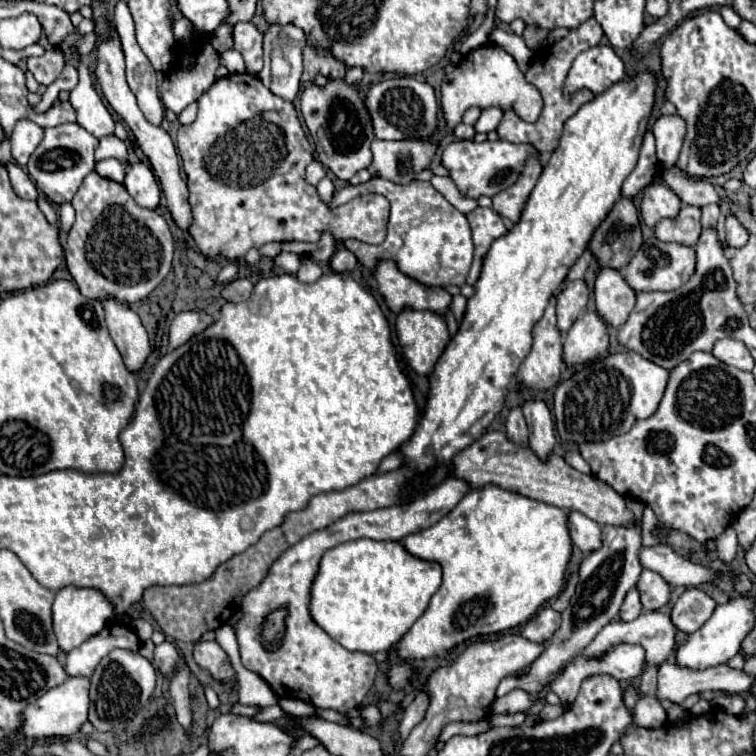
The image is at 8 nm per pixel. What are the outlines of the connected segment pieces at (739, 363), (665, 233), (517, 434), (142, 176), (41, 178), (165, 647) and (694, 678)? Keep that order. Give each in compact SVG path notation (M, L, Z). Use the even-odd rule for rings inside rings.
M732 337L716 341L712 355L716 359L720 359L728 365L734 365L738 369L744 369L744 371L752 371L752 367L754 367L754 361L752 361L752 355L748 353L748 349L744 349L744 345L740 345L740 341L732 341Z
M682 205L680 213L672 219L660 219L654 227L654 233L660 241L674 241L682 245L696 245L702 225L700 225L700 207Z
M514 407L510 411L508 421L506 421L506 433L512 441L516 441L520 445L528 443L528 429L526 429L526 421L524 421L524 415L522 415L520 407Z
M134 163L130 165L126 179L124 179L126 191L134 197L134 201L142 207L156 209L160 203L160 189L154 179L154 173L148 165L144 163Z
M62 123L56 127L44 129L44 139L30 155L26 169L28 169L28 175L34 179L36 187L48 197L48 201L52 201L56 205L72 201L72 197L78 191L78 187L82 185L84 177L96 165L96 159L94 159L96 143L98 143L96 137L90 135L78 123Z
M164 641L164 643L160 643L160 645L156 645L156 651L154 651L154 667L156 669L160 669L160 673L170 673L174 667L176 667L176 663L178 663L178 649L176 649L176 645L174 643L170 643L170 641Z
M662 663L658 669L658 689L656 689L656 697L658 701L672 701L672 703L682 703L688 695L694 693L704 693L704 691L726 691L726 693L744 693L750 689L750 685L754 683L754 677L746 675L744 671L736 671L730 669L728 665L718 665L712 669L704 669L704 671L696 671L696 669L684 669L676 663Z

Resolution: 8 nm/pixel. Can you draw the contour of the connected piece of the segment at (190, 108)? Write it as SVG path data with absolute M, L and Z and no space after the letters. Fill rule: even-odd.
M193 102L190 105L188 105L179 115L178 115L178 121L182 125L190 124L194 121L197 115L198 110L198 103Z

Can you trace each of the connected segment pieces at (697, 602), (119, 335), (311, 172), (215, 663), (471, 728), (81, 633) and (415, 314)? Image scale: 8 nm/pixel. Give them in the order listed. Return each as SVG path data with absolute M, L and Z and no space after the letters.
M688 589L672 607L672 623L684 631L694 633L708 621L708 617L714 613L716 601L704 593L702 589Z
M114 297L102 299L102 307L110 337L114 339L126 367L136 373L150 355L148 335L138 313L132 311L128 303L120 303Z
M312 161L308 167L306 167L306 181L310 185L318 185L318 181L324 177L324 167L320 161Z
M198 641L194 645L194 661L206 669L214 679L220 679L224 683L232 683L236 679L234 669L230 665L228 655L216 641Z
M476 721L474 723L450 723L444 731L442 731L442 735L440 735L440 739L442 741L448 741L450 737L454 737L454 735L478 735L478 733L484 733L486 731L486 721Z
M76 587L60 589L56 593L52 613L54 613L54 633L64 655L68 655L74 647L82 645L88 637L94 637L96 633L100 633L106 623L114 621L112 603L108 603L104 595L96 589L76 589Z
M404 309L396 319L396 337L404 359L418 375L430 375L436 359L450 341L446 321L436 311Z

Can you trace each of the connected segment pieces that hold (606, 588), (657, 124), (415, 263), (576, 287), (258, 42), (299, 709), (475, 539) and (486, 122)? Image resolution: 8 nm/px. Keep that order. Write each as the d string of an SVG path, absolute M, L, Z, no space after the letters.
M626 499L628 511L634 515L634 523L628 525L604 525L602 527L602 549L596 553L590 553L578 571L578 585L576 585L576 595L572 595L572 601L568 609L562 611L562 623L558 631L552 635L552 639L546 643L548 649L526 669L526 673L516 673L508 675L500 681L496 697L504 697L512 689L524 689L530 695L540 693L548 683L552 683L556 677L562 675L562 669L566 663L576 657L590 641L600 633L600 629L614 621L620 613L620 605L640 577L642 565L640 565L640 549L642 549L642 513L644 513L644 503L636 499Z
M660 115L652 125L652 133L656 137L656 155L660 163L672 167L684 143L686 121L680 115Z
M372 177L366 183L356 187L348 185L334 193L332 201L328 203L330 209L346 205L354 197L360 195L384 195L390 201L390 219L388 219L388 233L380 245L368 245L358 239L338 241L332 233L322 233L318 243L304 243L304 241L284 241L282 251L300 253L314 261L328 261L340 245L352 251L364 267L372 267L376 259L394 259L402 273L418 279L424 285L464 285L470 263L472 263L472 229L464 213L454 209L430 181L412 181L410 185L394 185L390 181Z
M566 281L562 291L556 297L556 313L558 313L558 329L564 333L576 321L576 317L586 309L588 303L588 287L580 281Z
M236 23L232 37L234 37L234 49L240 51L246 61L246 71L252 75L258 75L264 67L264 59L262 59L264 35L252 23Z
M280 699L280 707L288 715L294 715L294 717L310 717L310 715L316 715L316 709L310 703L300 701L300 699Z
M484 485L480 489L468 491L464 499L436 525L422 529L420 533L410 533L404 539L404 547L420 559L438 561L442 565L440 591L434 593L424 615L396 645L400 657L412 659L440 657L456 643L462 643L470 637L498 633L526 623L540 605L562 593L566 569L572 559L568 513L560 507L506 491L498 485Z
M496 107L484 109L484 111L482 111L482 115L480 115L480 119L478 119L478 121L476 121L476 125L474 125L476 133L488 133L488 131L494 131L494 129L498 127L498 123L500 123L502 115L504 115L504 113L502 113L500 109L496 109Z

